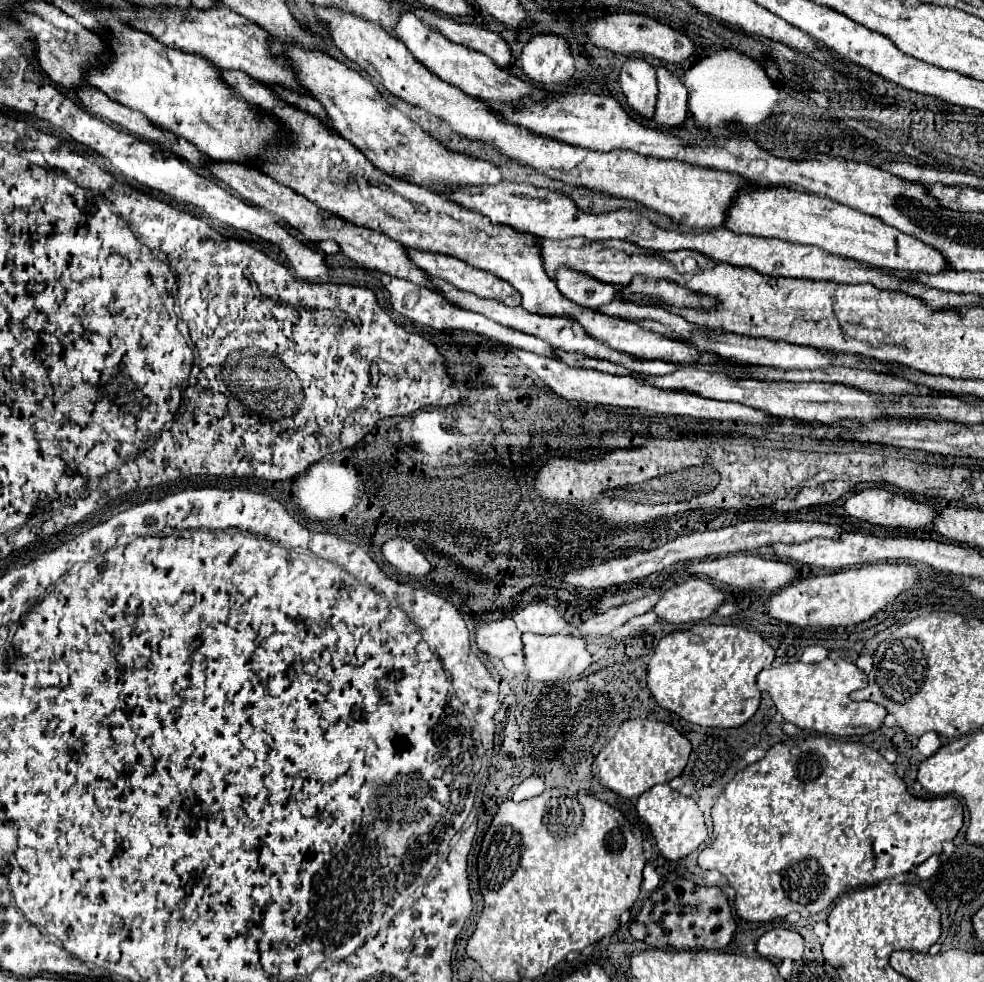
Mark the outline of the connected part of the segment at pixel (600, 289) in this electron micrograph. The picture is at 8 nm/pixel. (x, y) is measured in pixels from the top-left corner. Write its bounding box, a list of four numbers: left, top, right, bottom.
[556,268,618,308]

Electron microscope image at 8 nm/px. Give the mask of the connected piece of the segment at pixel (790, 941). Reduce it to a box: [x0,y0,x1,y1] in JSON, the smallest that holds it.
[756,928,804,960]

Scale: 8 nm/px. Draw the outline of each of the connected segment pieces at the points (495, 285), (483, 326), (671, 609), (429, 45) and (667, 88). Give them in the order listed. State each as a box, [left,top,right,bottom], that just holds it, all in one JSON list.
[[406,248,520,306],[372,272,552,358],[652,578,726,624],[394,12,548,104],[654,66,688,128]]

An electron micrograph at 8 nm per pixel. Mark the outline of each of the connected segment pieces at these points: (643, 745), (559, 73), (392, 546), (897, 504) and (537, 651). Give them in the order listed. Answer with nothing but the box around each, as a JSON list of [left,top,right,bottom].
[[594,720,692,798],[522,36,574,84],[382,538,430,576],[844,486,936,528],[522,634,592,682]]

